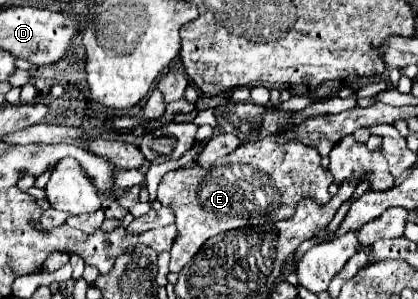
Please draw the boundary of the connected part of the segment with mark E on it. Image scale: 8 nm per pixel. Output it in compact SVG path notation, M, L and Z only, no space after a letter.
M273 135L261 139L261 143L239 145L211 169L191 165L169 171L159 183L157 197L163 205L171 205L177 217L179 235L171 247L171 269L187 265L209 237L229 229L261 227L269 221L291 217L303 197L327 203L331 181L333 175L323 171L321 155L313 147L303 143L277 145Z

